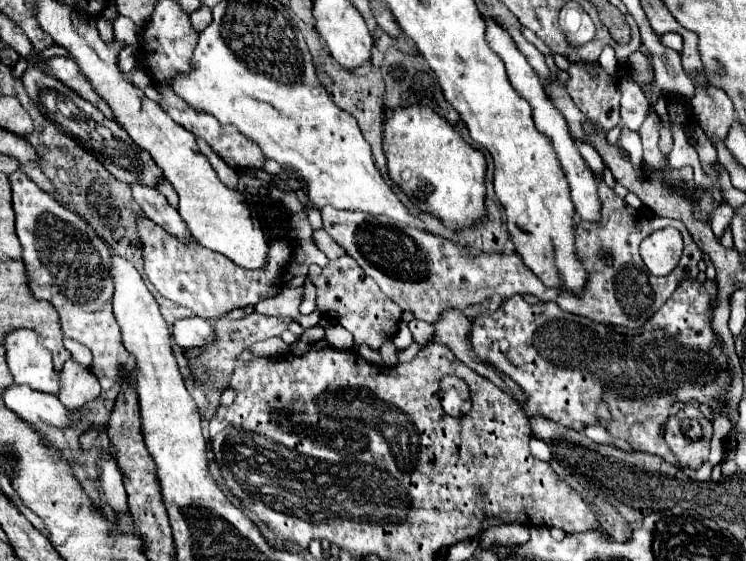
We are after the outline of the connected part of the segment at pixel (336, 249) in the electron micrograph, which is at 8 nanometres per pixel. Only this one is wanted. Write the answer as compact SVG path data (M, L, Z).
M325 231L325 233L313 233L313 239L318 245L318 249L328 257L328 259L338 259L344 255L344 249L330 237L330 235Z

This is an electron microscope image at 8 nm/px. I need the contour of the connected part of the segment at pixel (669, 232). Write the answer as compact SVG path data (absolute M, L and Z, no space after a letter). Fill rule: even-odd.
M672 227L654 231L640 245L642 261L650 271L654 271L654 275L670 273L678 265L680 253L682 253L682 237Z

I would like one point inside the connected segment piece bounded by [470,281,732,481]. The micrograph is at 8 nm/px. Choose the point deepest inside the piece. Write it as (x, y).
(578, 373)

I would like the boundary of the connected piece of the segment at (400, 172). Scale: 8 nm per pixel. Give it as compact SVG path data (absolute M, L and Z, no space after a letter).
M410 105L394 109L384 123L384 153L390 179L420 211L438 217L454 231L462 231L484 219L486 159L482 151L468 145L460 133L430 107Z

